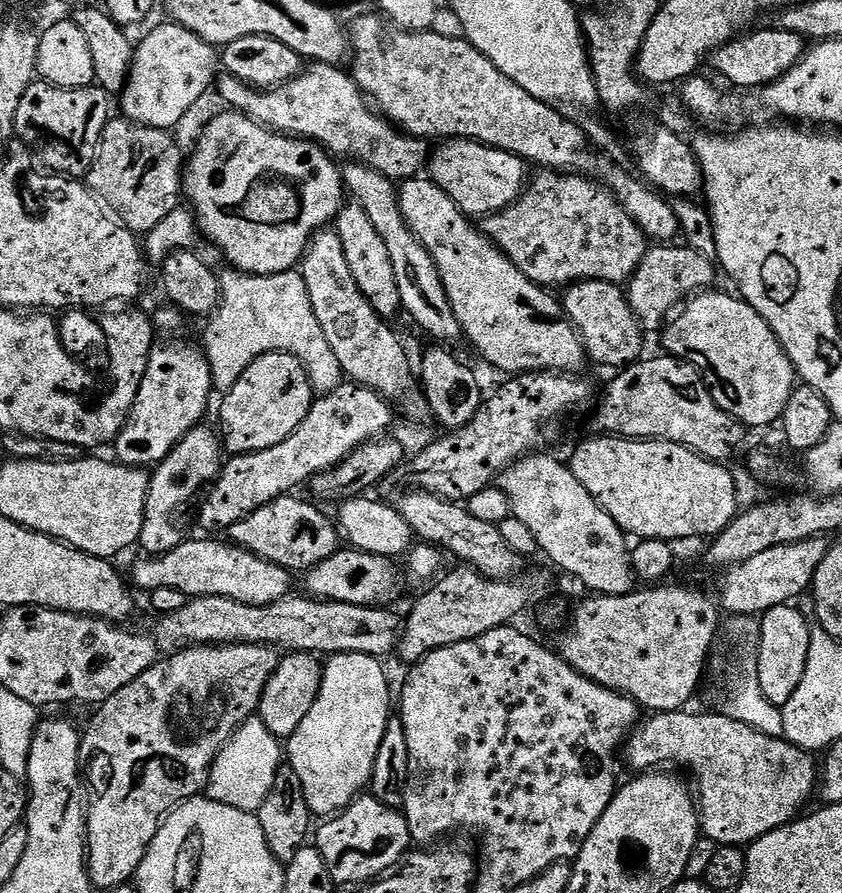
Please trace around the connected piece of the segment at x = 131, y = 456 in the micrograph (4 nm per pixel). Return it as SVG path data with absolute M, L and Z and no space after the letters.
M176 342L165 343L165 348L153 351L138 386L138 398L134 398L128 421L114 441L115 459L131 468L148 470L161 464L184 435L203 421L200 419L208 408L208 399L214 396L210 362L203 347L172 343Z

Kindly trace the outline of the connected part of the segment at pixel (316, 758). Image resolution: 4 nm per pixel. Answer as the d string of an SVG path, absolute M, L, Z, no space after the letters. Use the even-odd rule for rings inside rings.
M338 654L327 657L324 677L318 698L310 706L310 714L302 718L302 726L286 740L286 760L302 781L302 794L313 817L331 818L337 812L351 806L352 801L369 787L374 758L378 758L378 746L382 746L382 734L390 719L388 707L393 707L394 692L388 689L388 676L379 659L366 654Z

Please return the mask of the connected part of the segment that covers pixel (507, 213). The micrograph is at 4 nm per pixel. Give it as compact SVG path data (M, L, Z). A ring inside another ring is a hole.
M540 170L527 181L526 187L514 203L508 208L503 208L501 212L495 212L492 216L483 217L482 231L501 252L505 252L507 256L514 262L514 266L518 266L518 270L522 270L522 274L526 274L526 278L530 278L540 287L549 290L563 289L569 284L578 284L581 280L601 280L602 282L610 282L611 284L623 285L632 279L632 275L638 270L638 266L642 262L642 258L648 253L650 241L644 235L644 231L638 226L638 222L634 222L634 218L630 218L630 214L626 214L626 210L603 183L595 184L595 179L589 178L584 174L565 174L563 172L554 172L551 170Z

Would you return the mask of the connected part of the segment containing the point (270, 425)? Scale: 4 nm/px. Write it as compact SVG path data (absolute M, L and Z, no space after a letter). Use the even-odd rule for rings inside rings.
M285 352L262 354L230 391L223 393L219 428L223 447L231 455L241 456L286 442L302 426L302 418L311 410L313 399L312 383L298 358Z

